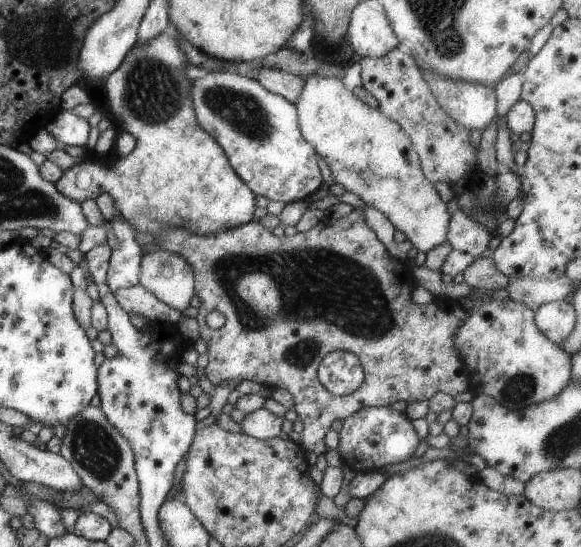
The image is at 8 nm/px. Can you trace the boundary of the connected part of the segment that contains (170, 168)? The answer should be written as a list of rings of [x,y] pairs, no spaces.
[[[162,32],[144,47],[132,45],[120,65],[108,73],[102,81],[100,92],[107,102],[114,120],[120,123],[120,133],[130,133],[135,146],[114,165],[103,168],[97,163],[82,160],[62,172],[54,183],[56,191],[65,197],[82,203],[86,199],[95,200],[101,193],[108,193],[114,201],[120,216],[135,232],[162,235],[170,227],[186,229],[196,235],[208,235],[232,229],[248,223],[255,210],[255,195],[248,186],[234,173],[224,150],[195,121],[195,114],[190,99],[190,83],[185,75],[186,57],[178,47],[178,39]]]

